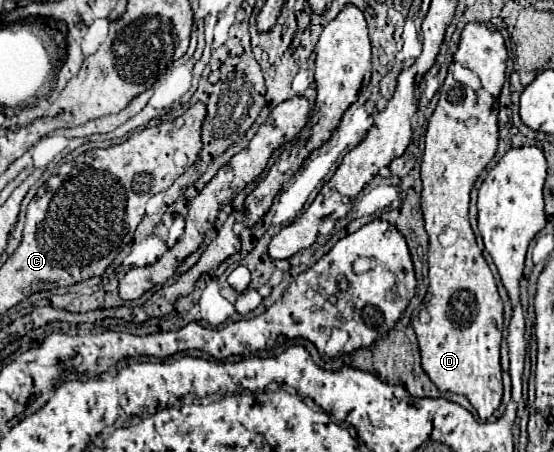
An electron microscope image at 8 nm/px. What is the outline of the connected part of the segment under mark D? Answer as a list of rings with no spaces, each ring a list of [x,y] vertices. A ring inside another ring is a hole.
[[[466,24],[466,28],[462,30],[462,36],[460,36],[460,44],[458,44],[458,50],[454,54],[454,62],[462,64],[464,68],[470,68],[478,78],[480,78],[480,88],[478,90],[472,90],[470,86],[464,86],[460,82],[456,82],[454,78],[446,78],[444,80],[444,86],[440,90],[440,100],[438,100],[438,106],[434,110],[434,114],[430,116],[430,122],[426,128],[426,150],[424,150],[424,158],[422,158],[422,170],[420,170],[420,176],[422,176],[422,212],[424,212],[425,230],[430,236],[430,246],[428,246],[428,278],[430,278],[430,286],[428,286],[428,292],[424,296],[424,306],[426,306],[426,312],[430,314],[430,322],[428,324],[415,323],[415,316],[412,318],[412,326],[418,338],[418,346],[421,356],[421,365],[424,368],[424,372],[428,374],[428,378],[436,384],[438,390],[448,390],[448,392],[454,392],[454,394],[462,394],[470,400],[470,404],[474,406],[474,410],[478,412],[478,418],[480,420],[488,420],[500,406],[500,400],[502,400],[502,372],[500,372],[500,342],[502,342],[502,300],[498,296],[498,290],[496,290],[496,280],[482,256],[482,250],[476,246],[476,238],[474,238],[474,232],[470,228],[470,222],[468,222],[468,204],[470,204],[470,190],[474,186],[474,182],[478,180],[480,172],[488,166],[488,162],[494,158],[496,154],[496,148],[498,148],[498,94],[502,90],[502,84],[504,84],[504,78],[506,78],[506,60],[508,60],[508,50],[506,50],[506,44],[504,44],[504,38],[498,30],[492,30],[488,28],[486,24]]]

